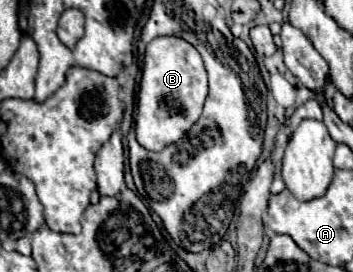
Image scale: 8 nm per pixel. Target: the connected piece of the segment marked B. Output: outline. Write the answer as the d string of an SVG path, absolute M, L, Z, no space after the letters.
M179 37L153 39L145 49L143 73L137 93L137 141L149 151L161 151L163 147L177 143L199 119L205 97L207 73L199 51L195 51L191 43Z

